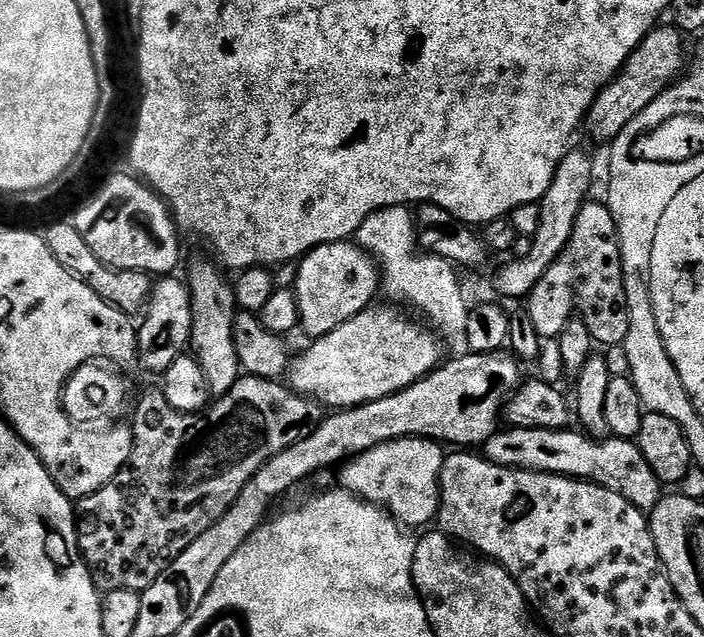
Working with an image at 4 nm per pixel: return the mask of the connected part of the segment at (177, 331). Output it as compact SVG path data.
M160 278L153 283L152 297L148 300L146 311L142 316L144 321L139 321L136 334L139 363L144 363L150 371L156 374L163 374L167 368L174 366L178 357L189 351L192 342L192 296L188 293L187 283L183 279L172 279L176 278Z

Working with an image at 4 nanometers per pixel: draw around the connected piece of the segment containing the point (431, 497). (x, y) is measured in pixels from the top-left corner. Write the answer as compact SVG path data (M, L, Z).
M407 436L401 440L391 440L374 446L360 456L351 457L339 469L339 483L348 491L372 504L379 504L397 524L408 530L423 529L437 519L440 510L440 471L444 465L445 449L437 441L426 440L419 436Z

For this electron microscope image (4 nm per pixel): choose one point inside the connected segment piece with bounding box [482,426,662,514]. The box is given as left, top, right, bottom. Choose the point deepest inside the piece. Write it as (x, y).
(619, 465)

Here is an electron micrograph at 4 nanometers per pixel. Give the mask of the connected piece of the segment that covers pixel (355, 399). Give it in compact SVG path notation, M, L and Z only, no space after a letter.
M369 306L350 318L350 322L342 322L338 330L315 337L304 357L289 363L288 387L299 396L317 400L325 409L343 410L406 390L440 367L442 340L431 327L420 329L419 322L411 320L409 313L399 307L376 307Z

